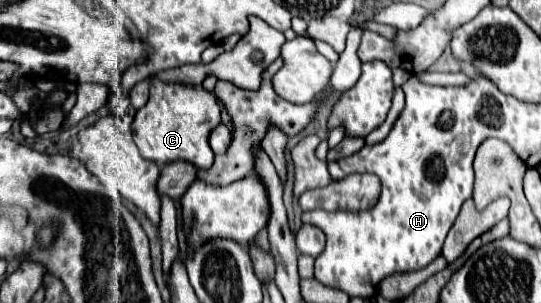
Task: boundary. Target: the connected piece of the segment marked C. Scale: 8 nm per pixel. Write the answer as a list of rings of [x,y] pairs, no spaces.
[[[151,79],[149,101],[143,105],[131,123],[133,143],[137,145],[143,159],[153,163],[187,161],[197,169],[209,169],[213,165],[213,151],[209,149],[209,131],[221,123],[221,109],[213,93],[179,83],[163,83]]]

